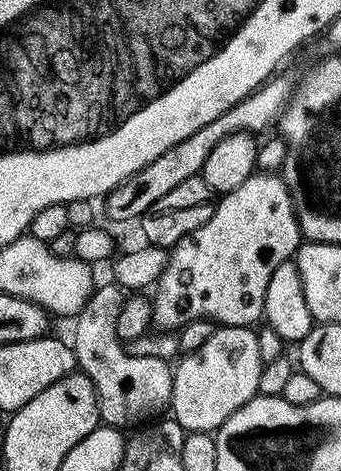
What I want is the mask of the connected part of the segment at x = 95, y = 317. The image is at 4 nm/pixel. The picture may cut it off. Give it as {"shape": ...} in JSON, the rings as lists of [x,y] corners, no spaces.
{"shape":[[[117,283],[99,284],[78,312],[72,347],[77,367],[92,382],[98,399],[98,414],[103,425],[126,430],[129,424],[142,426],[170,408],[174,374],[158,356],[133,356],[125,352],[117,334],[117,320],[123,308],[124,292]]]}

